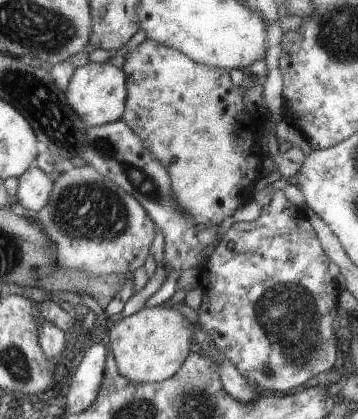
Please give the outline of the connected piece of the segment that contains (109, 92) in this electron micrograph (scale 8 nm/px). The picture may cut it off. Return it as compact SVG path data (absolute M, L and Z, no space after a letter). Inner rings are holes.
M89 62L77 67L66 91L68 103L90 128L118 121L124 115L129 96L127 76L123 68L105 63Z

